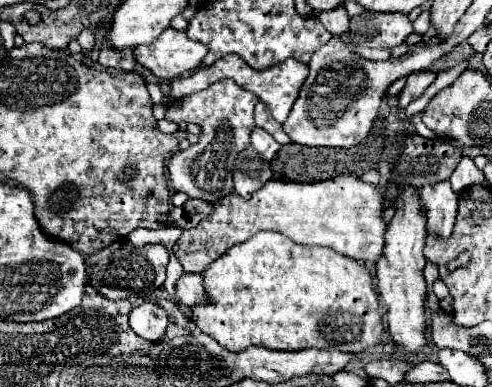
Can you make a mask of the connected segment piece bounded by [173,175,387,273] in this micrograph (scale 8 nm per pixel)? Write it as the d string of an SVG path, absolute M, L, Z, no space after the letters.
M337 175L335 179L319 183L269 181L249 201L231 193L213 203L213 207L213 213L201 219L195 229L183 231L173 247L185 273L203 273L207 265L231 245L241 243L259 231L277 231L303 245L331 247L341 255L367 263L375 263L385 245L387 225L381 219L383 199L379 197L377 187L351 175Z

